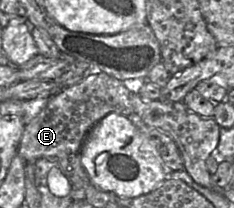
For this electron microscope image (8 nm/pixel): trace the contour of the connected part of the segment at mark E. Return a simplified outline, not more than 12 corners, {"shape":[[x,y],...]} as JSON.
{"shape":[[100,72],[49,97],[25,126],[25,163],[79,153],[109,113],[134,112]]}

